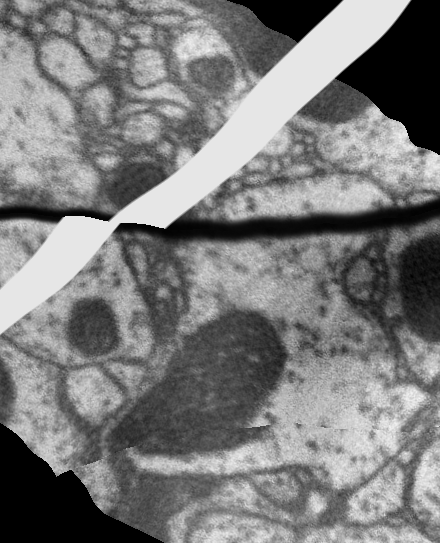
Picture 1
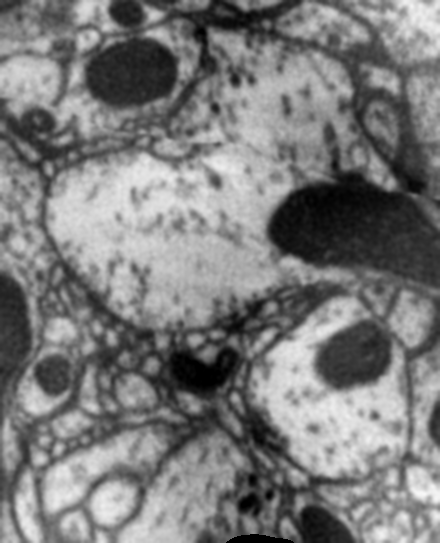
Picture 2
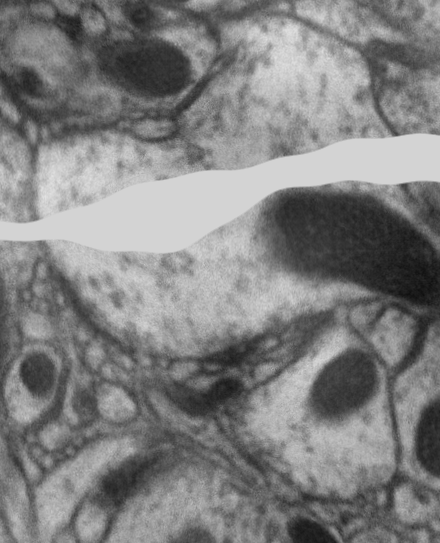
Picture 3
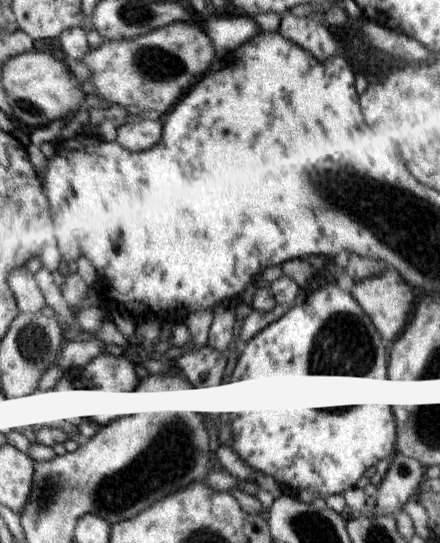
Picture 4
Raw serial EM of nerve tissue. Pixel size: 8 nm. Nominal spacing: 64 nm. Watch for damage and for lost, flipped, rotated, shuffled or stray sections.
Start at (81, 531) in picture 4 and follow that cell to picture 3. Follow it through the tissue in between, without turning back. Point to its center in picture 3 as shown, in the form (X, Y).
(93, 524)

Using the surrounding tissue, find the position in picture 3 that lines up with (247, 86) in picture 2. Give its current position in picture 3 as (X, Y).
(262, 69)

